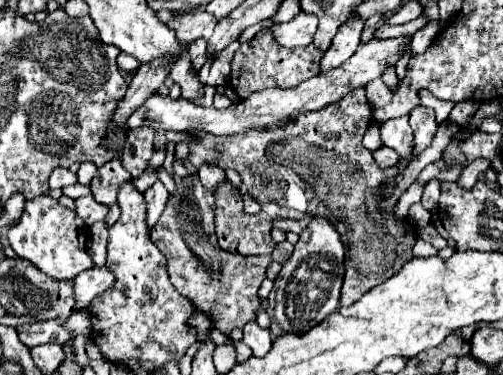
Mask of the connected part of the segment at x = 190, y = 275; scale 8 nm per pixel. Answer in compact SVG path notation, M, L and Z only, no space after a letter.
M198 174L182 178L182 184L170 194L150 238L168 258L168 274L174 288L186 296L196 310L214 314L214 318L218 318L214 324L222 334L228 336L232 328L242 328L250 318L256 318L260 306L258 288L266 278L266 268L272 258L226 254L226 250L218 246L214 234L214 196L200 184Z

